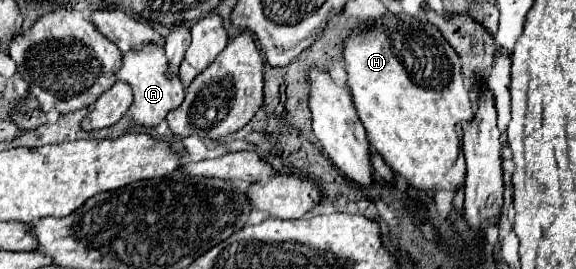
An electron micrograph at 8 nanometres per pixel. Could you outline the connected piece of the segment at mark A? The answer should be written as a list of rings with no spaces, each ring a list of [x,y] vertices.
[[[147,43],[139,51],[131,49],[123,55],[123,65],[115,73],[117,81],[129,83],[133,89],[133,103],[129,107],[129,115],[137,125],[145,127],[155,127],[159,125],[171,109],[177,109],[185,97],[185,87],[179,79],[179,75],[169,75],[167,73],[167,57],[161,45],[157,43]]]

